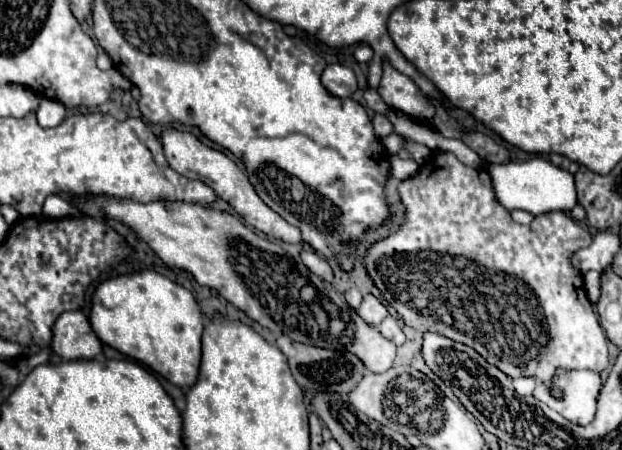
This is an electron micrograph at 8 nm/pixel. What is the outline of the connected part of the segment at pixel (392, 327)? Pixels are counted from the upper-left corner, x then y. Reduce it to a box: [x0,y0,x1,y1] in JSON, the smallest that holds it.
[379,317,407,345]

